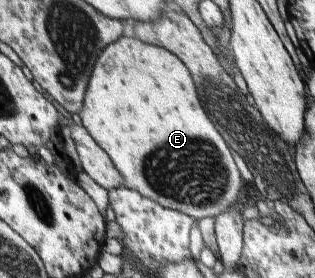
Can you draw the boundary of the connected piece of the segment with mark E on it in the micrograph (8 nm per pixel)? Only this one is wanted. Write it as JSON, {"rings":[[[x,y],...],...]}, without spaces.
{"rings":[[[124,37],[109,44],[98,56],[79,113],[83,126],[111,157],[125,179],[124,186],[165,208],[188,214],[193,220],[216,217],[246,198],[245,181],[198,97],[191,71],[166,48]]]}

